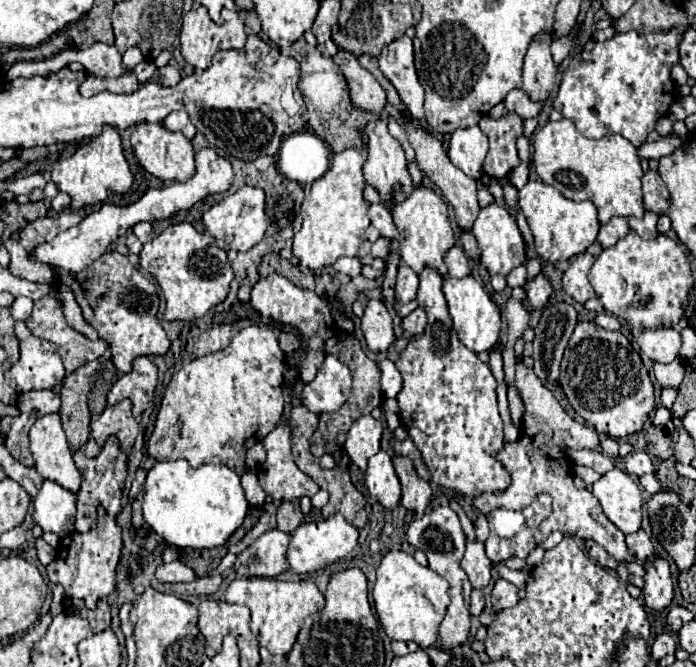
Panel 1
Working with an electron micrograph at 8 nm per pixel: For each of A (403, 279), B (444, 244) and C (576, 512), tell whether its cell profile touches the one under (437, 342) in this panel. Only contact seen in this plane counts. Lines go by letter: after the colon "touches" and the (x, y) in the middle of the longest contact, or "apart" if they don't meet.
A: touches (417, 287)
B: touches (434, 269)
C: touches (504, 469)

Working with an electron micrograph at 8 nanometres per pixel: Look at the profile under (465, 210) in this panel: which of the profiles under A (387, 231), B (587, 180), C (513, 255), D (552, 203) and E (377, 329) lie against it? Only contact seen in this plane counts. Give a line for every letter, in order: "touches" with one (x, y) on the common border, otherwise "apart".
A: apart
B: apart
C: touches (476, 219)
D: apart
E: apart

